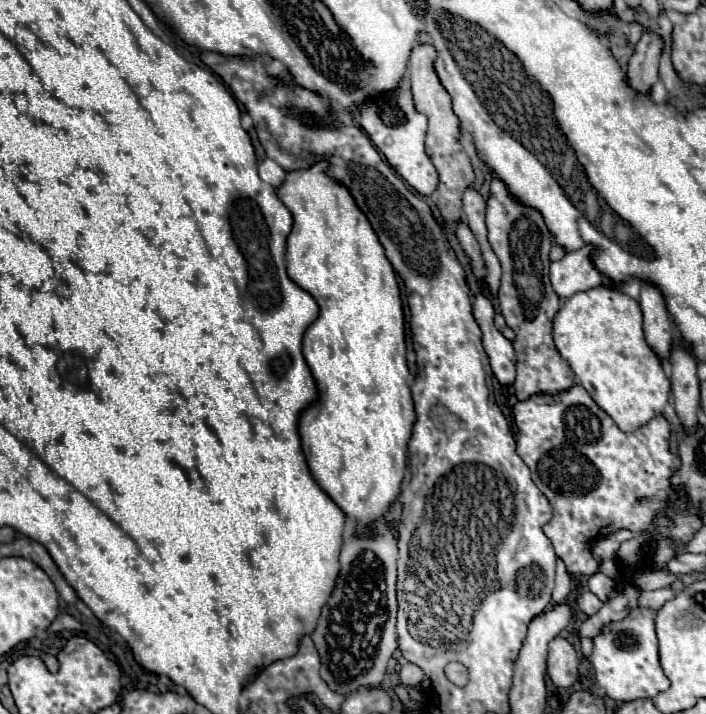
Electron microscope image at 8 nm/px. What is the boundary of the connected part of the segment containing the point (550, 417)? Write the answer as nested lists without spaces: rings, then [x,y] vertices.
[[[574,385],[562,395],[534,395],[514,407],[514,423],[518,427],[518,455],[532,471],[532,481],[542,491],[552,507],[552,519],[542,527],[544,535],[552,541],[556,555],[564,561],[566,571],[572,577],[598,573],[600,565],[590,553],[590,543],[600,537],[606,537],[614,531],[628,529],[640,533],[648,527],[654,513],[662,503],[666,503],[666,487],[670,477],[680,469],[678,455],[670,453],[670,425],[658,415],[644,427],[624,433],[616,423],[582,391],[580,385]]]

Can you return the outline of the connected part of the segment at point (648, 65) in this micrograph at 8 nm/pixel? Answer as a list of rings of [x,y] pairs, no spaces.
[[[646,31],[636,43],[636,51],[628,61],[626,73],[628,83],[636,91],[650,91],[658,79],[658,61],[664,51],[664,41],[660,35]]]

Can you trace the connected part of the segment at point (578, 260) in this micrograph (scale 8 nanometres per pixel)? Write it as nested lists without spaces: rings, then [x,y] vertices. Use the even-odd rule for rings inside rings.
[[[590,247],[566,253],[564,259],[550,265],[550,281],[554,293],[566,301],[578,291],[594,289],[602,283],[602,275],[590,263]]]

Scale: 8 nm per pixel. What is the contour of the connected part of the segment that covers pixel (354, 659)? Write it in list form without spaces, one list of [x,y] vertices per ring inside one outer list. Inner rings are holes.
[[[386,521],[374,523],[374,537],[370,539],[362,539],[354,535],[352,523],[346,523],[342,551],[340,551],[340,573],[328,603],[322,607],[318,625],[312,631],[312,639],[322,661],[320,675],[332,691],[348,695],[358,689],[364,689],[364,685],[380,685],[384,679],[388,659],[398,647],[396,643],[396,559],[398,559],[396,537],[392,535],[390,525]]]

